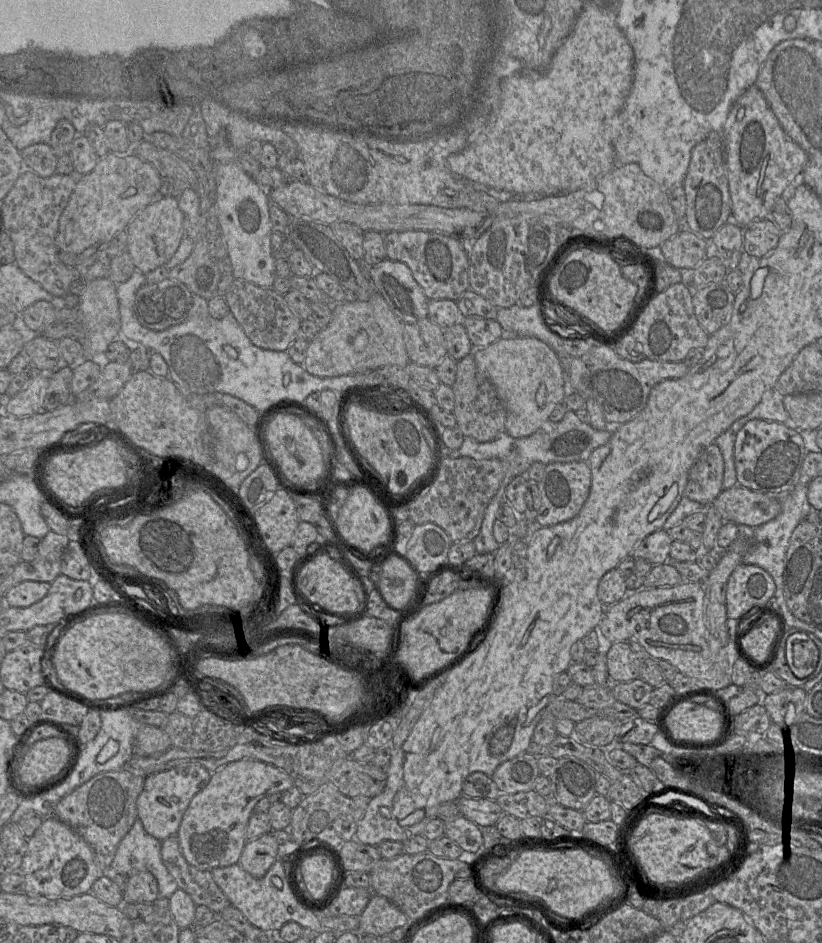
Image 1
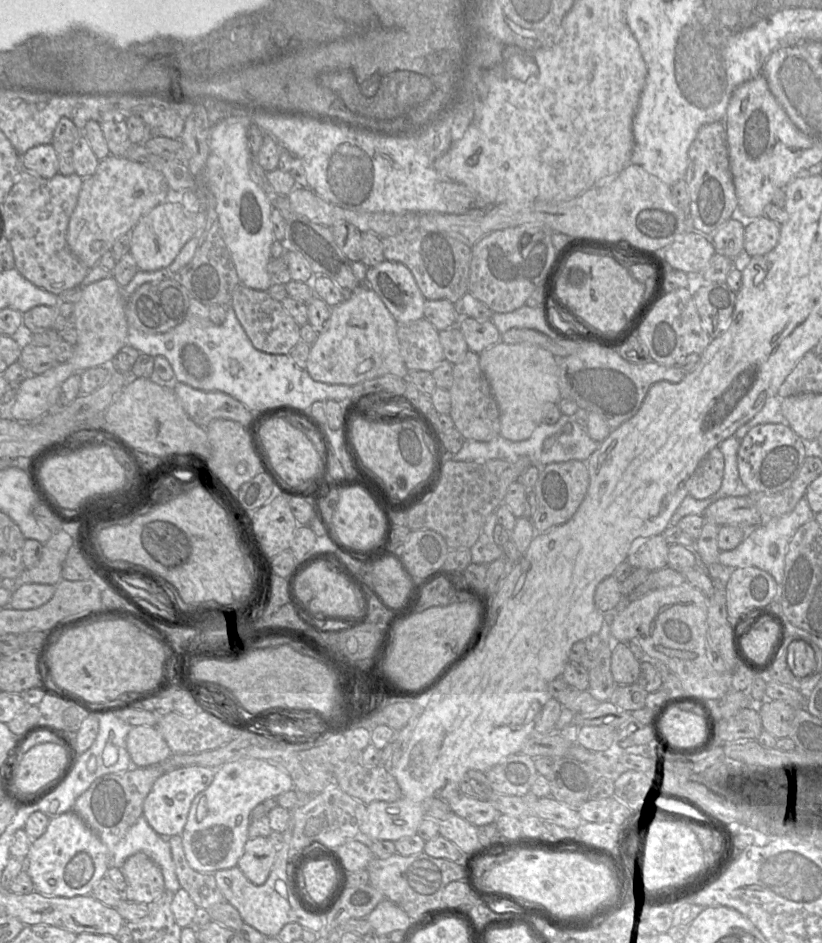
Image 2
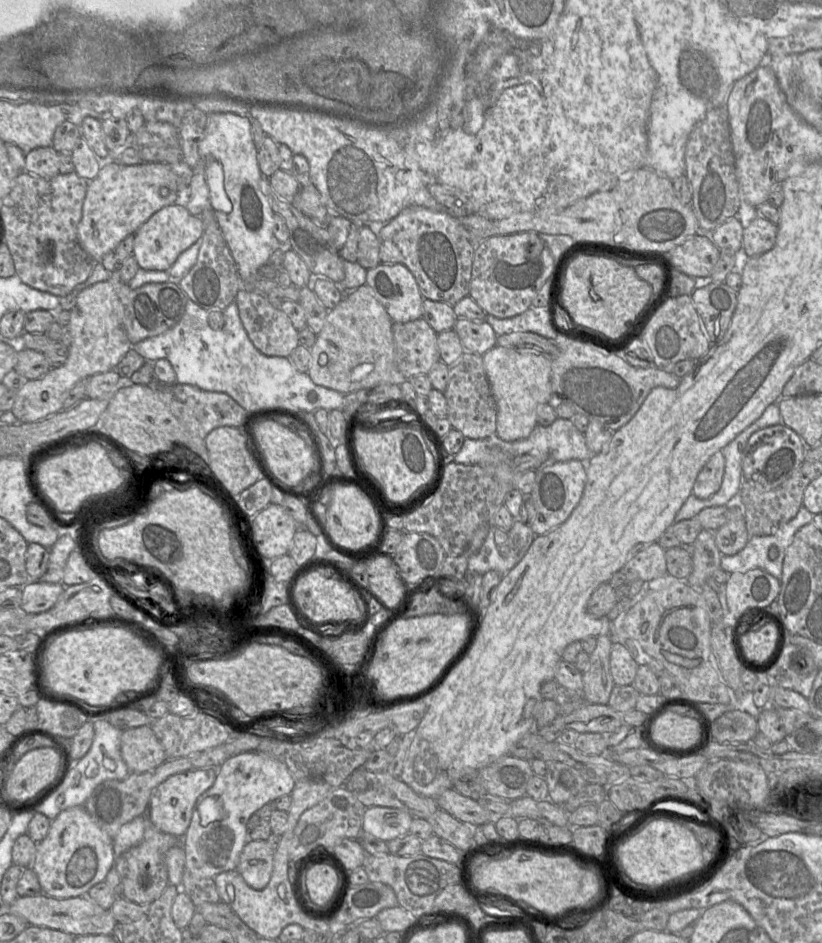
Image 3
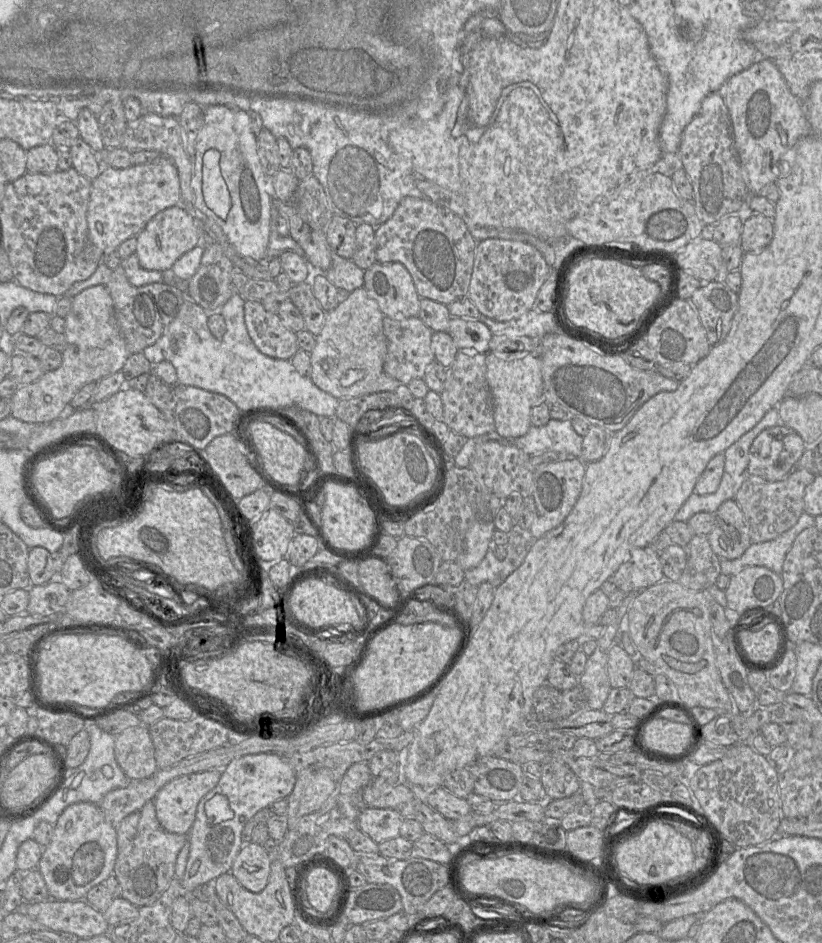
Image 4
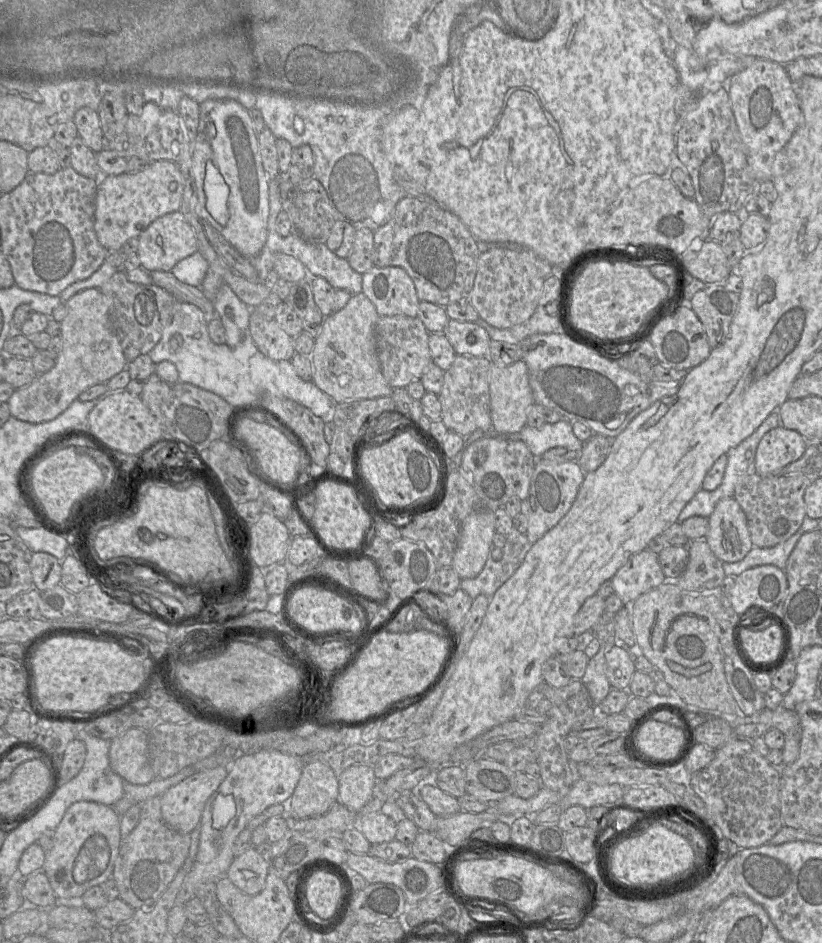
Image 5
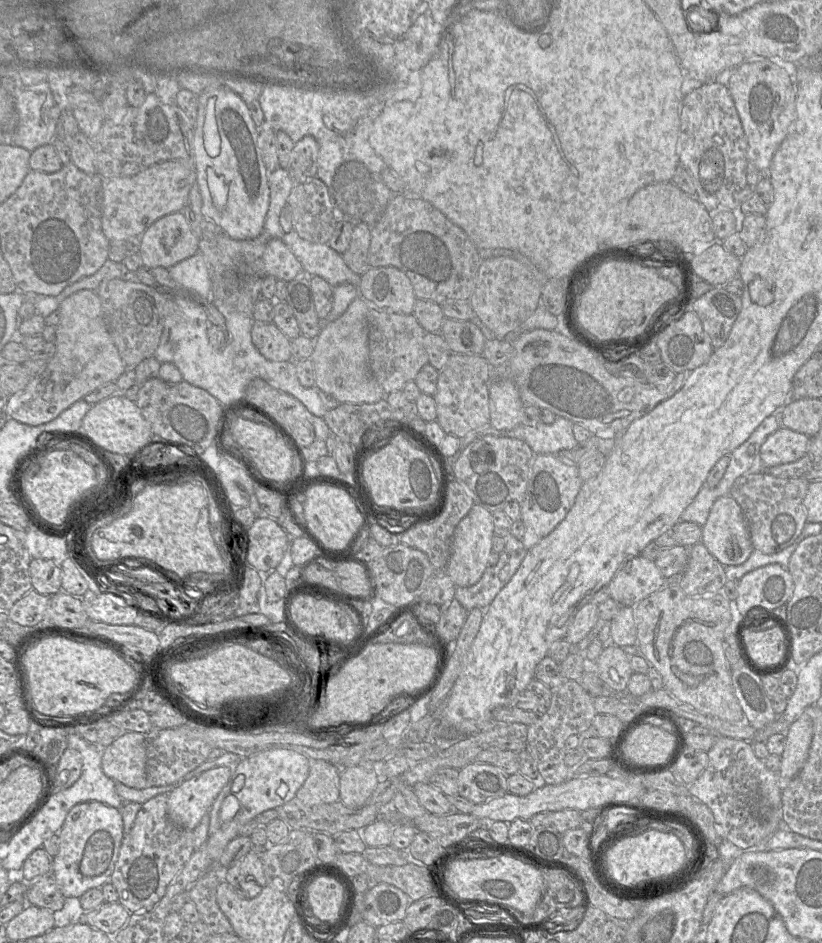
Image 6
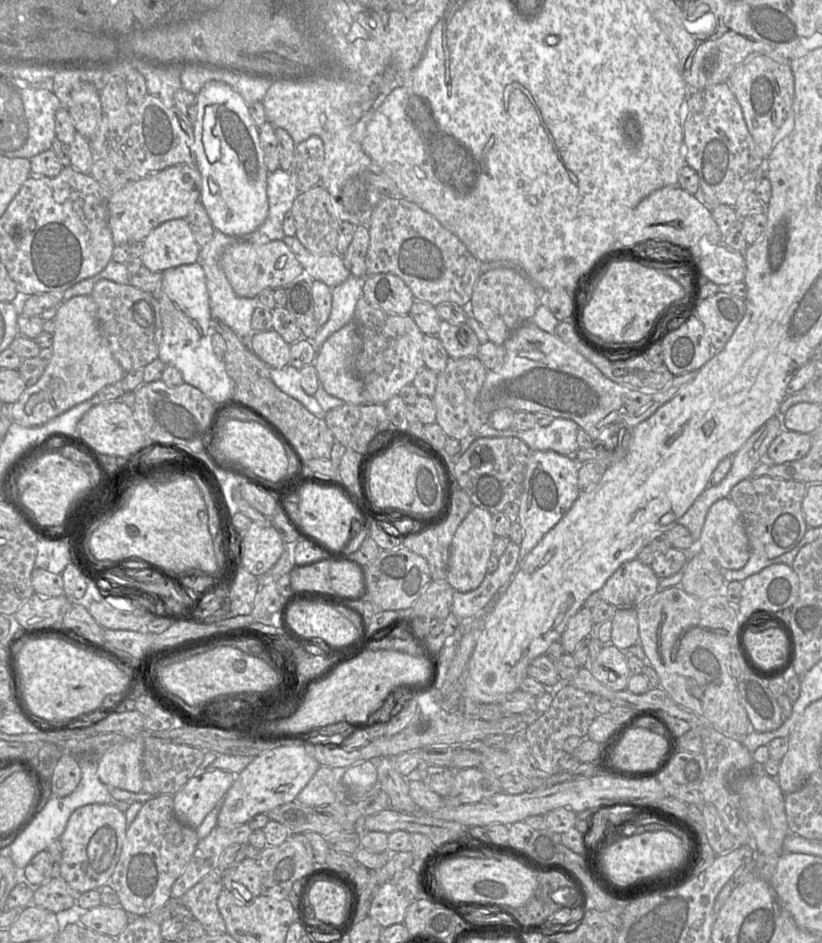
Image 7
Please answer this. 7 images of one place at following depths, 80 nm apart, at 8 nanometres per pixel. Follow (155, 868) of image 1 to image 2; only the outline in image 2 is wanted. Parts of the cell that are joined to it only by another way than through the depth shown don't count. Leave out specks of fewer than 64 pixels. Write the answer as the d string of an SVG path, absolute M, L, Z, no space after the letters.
M140 816L130 826L115 846L111 856L111 866L121 868L129 856L138 852L145 853L160 867L165 889L175 893L181 888L175 873L168 839L157 834L144 816Z

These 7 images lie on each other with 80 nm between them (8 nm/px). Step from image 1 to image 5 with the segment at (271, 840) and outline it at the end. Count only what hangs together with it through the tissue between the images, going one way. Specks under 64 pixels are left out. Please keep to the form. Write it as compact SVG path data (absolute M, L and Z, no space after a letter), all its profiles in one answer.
M252 846L234 857L226 876L242 892L255 895L263 890L268 871L267 860Z

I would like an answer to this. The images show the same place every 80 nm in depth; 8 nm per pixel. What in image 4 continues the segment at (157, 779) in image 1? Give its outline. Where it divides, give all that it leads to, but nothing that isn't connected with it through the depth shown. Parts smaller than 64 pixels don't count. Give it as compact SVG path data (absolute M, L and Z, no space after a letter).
M222 769L179 776L155 795L156 817L168 832L187 835L193 825L201 798L219 782Z

